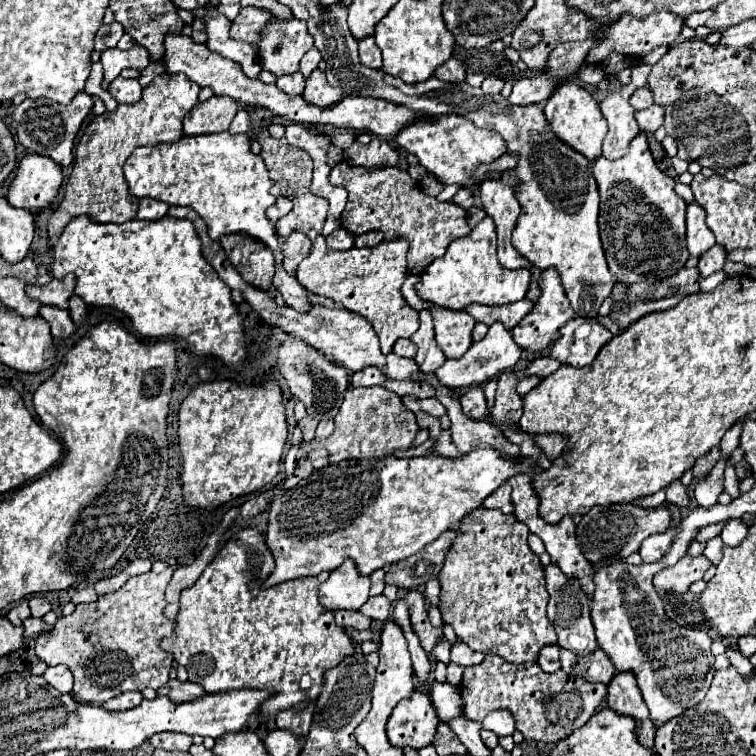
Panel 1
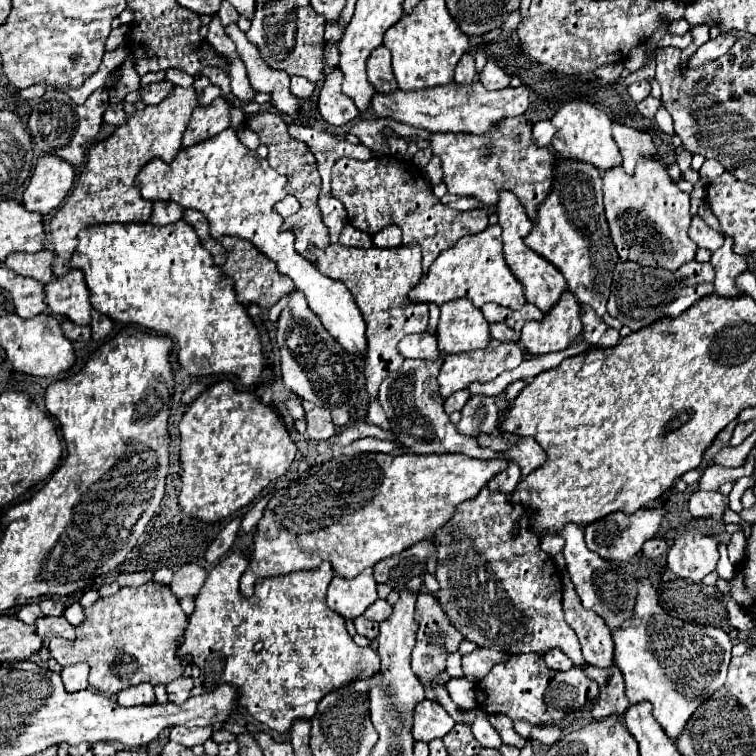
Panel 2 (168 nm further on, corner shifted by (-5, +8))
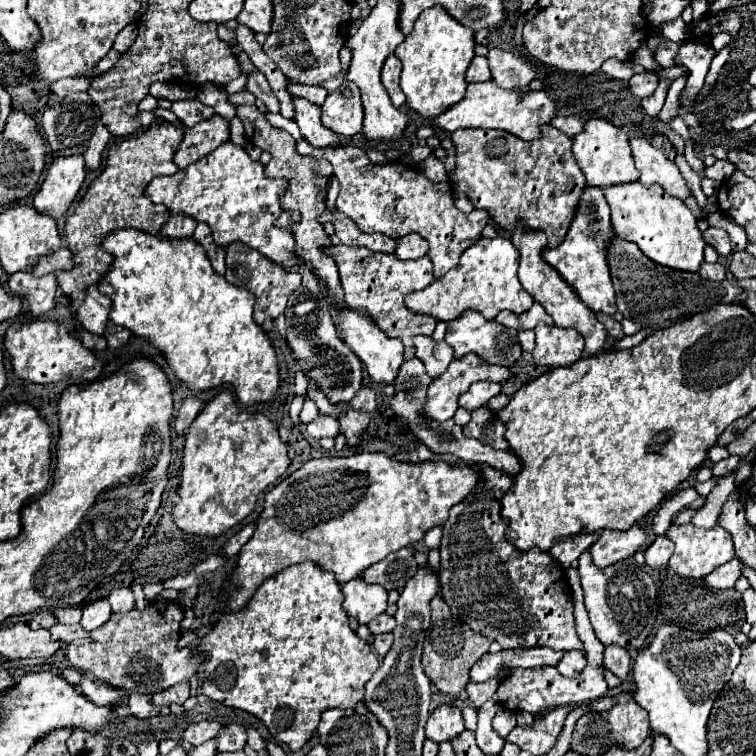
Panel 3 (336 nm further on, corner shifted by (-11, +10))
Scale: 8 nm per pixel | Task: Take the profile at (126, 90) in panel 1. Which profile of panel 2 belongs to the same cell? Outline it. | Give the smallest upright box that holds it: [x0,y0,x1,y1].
[140,81,174,105]

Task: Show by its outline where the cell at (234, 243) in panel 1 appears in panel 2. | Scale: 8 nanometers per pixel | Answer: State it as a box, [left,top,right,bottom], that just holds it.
[222,237,294,307]

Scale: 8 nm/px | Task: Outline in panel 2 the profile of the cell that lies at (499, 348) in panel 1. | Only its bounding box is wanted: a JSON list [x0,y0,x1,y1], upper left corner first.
[438,339,522,399]

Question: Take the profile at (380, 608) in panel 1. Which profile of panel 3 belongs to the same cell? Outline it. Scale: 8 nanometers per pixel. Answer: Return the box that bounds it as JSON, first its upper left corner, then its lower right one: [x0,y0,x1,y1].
[368,613,396,635]

